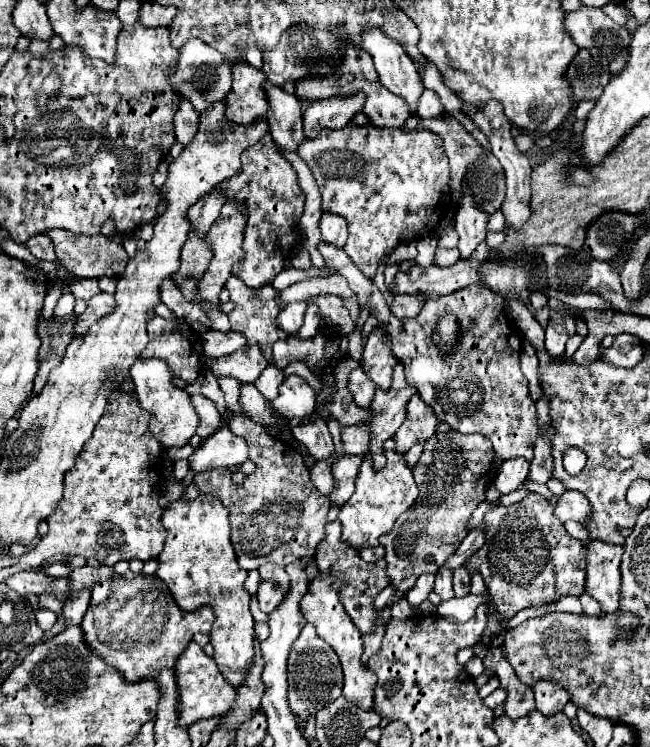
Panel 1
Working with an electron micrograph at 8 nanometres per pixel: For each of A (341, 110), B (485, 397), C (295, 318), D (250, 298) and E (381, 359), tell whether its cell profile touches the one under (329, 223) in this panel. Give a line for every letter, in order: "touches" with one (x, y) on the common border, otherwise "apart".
A: apart
B: touches (332, 243)
C: apart
D: apart
E: apart

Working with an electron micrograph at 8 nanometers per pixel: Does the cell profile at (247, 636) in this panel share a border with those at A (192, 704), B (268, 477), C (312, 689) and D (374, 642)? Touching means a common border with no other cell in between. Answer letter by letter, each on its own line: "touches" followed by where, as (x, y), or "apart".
A: touches (222, 674)
B: touches (230, 527)
C: apart
D: apart

